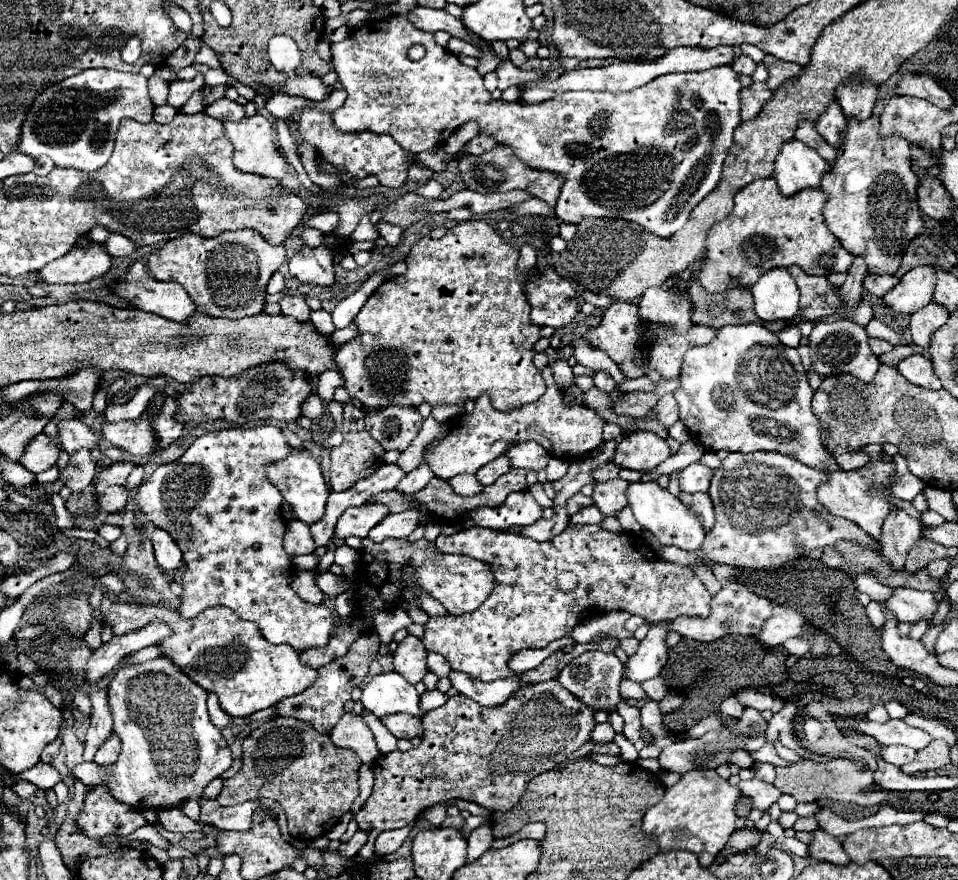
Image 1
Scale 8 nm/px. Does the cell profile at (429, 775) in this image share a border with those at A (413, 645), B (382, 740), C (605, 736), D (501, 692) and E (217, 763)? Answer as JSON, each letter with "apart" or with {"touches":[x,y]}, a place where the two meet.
{"A":"apart","B":{"touches":[389,752]},"C":{"touches":[592,730]},"D":{"touches":[492,706]},"E":"apart"}

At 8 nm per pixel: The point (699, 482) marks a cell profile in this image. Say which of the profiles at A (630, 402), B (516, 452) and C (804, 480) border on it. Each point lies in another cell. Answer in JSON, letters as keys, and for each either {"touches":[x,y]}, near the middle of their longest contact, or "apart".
{"A":"apart","B":"apart","C":{"touches":[711,480]}}

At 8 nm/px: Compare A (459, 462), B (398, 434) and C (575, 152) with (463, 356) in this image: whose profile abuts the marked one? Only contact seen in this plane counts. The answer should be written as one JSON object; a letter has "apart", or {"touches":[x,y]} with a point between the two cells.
{"A":{"touches":[517,407]},"B":{"touches":[399,406]},"C":"apart"}

